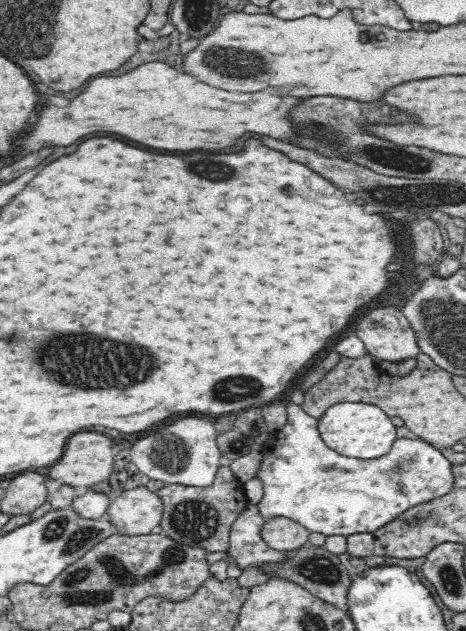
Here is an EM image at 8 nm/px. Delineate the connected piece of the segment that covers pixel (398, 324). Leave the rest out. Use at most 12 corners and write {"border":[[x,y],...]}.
{"border":[[378,308],[358,330],[367,352],[400,364],[420,354],[405,314]]}

